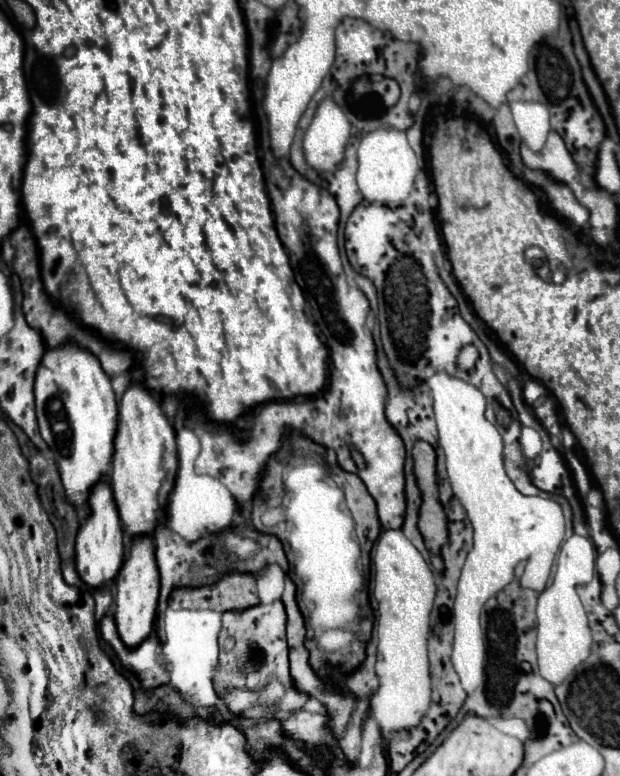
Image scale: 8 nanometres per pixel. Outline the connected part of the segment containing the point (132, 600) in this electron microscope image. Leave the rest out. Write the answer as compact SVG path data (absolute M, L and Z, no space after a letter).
M150 534L134 536L130 542L130 554L124 560L118 576L116 576L116 612L114 620L118 626L118 634L126 646L138 646L144 642L152 628L158 608L158 592L160 592L160 576L156 566L156 546Z

